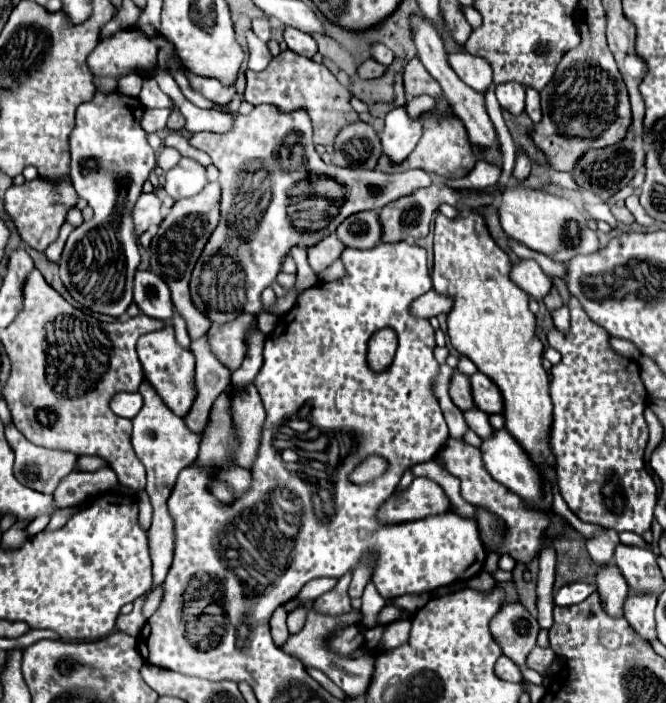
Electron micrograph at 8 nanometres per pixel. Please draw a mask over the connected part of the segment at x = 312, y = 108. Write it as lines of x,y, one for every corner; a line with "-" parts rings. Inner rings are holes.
291,49
281,51
277,57
273,57
271,63
267,65
267,69
263,69
259,73
247,69
245,75
247,75
245,101
253,103
253,105
271,103
283,111
293,111
303,105
313,121
313,141
315,143
333,145
341,127
359,121
357,111
351,107
351,97
353,97
351,91
347,87
343,87
337,81
337,77
323,63
315,63
313,59
301,57
301,55
293,53

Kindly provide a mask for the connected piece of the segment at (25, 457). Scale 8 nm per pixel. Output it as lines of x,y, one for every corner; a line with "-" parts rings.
11,425
5,427
5,437
7,437
7,441
9,441
9,445
11,445
13,453
15,453
15,477
17,477
17,481
31,487
31,489
35,489
35,491
39,491
39,493
53,493
57,489
59,481
65,475
69,475
77,465
77,455
37,447

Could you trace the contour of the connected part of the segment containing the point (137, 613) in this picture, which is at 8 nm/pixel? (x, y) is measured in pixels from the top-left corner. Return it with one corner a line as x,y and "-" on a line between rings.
147,593
141,595
141,597
137,597
137,599
133,601
133,611
131,611
129,615
119,615
119,617
117,617
117,623
115,623
115,629
117,629
117,631
129,633
129,635
133,635
133,637
139,635
141,627
145,625
145,617
143,617
143,613
141,613
141,607
143,607
143,603
145,603
145,597
147,597

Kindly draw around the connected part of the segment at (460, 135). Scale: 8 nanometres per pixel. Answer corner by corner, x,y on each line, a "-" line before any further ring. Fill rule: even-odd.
453,117
453,121
427,121
425,125
425,133
421,137
421,141
417,143
417,147
413,149
413,153
401,161
401,165
389,165
389,161
379,159
379,169
393,173
393,171
405,171
405,169
415,169
421,167
425,171
433,171
441,177
463,177
473,169
475,161
471,161
471,149
469,149
469,141
467,141
467,131
463,127
463,123
459,119

